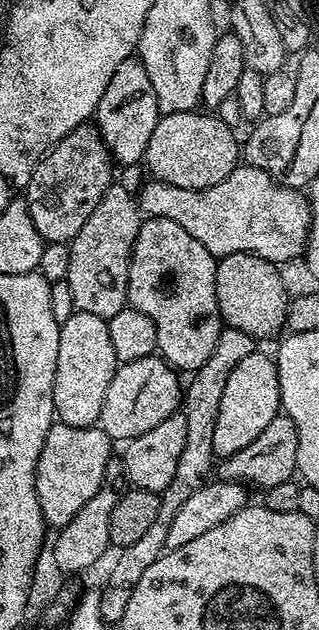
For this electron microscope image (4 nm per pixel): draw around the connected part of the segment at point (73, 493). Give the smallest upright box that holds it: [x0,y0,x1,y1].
[35,421,114,529]

